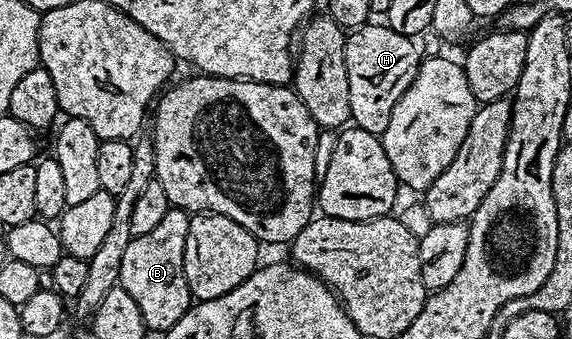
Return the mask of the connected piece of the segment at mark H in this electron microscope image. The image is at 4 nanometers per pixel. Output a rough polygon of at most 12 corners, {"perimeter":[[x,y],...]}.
{"perimeter":[[382,22],[346,38],[350,118],[381,137],[412,86],[413,39]]}

